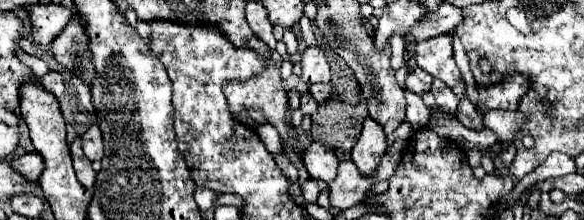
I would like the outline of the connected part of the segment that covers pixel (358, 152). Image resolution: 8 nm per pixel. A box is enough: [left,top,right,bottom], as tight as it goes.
[352,117,386,177]

